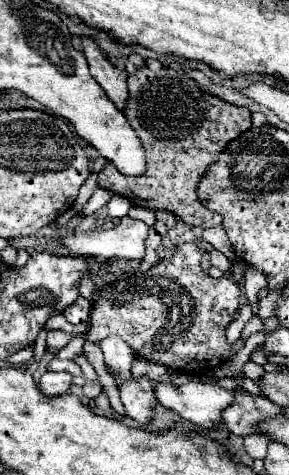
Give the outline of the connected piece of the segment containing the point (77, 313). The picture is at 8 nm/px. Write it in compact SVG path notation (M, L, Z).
M79 296L75 304L71 304L71 306L67 306L67 308L63 310L63 316L65 316L71 324L79 324L79 322L87 320L87 316L89 316L89 302L87 302L83 296Z

